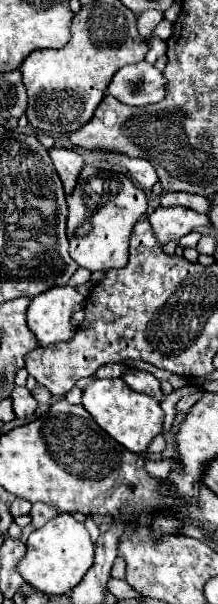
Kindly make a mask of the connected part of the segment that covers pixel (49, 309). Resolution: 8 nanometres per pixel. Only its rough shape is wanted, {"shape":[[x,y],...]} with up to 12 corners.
{"shape":[[71,286],[35,296],[27,324],[39,346],[73,338],[85,296]]}

